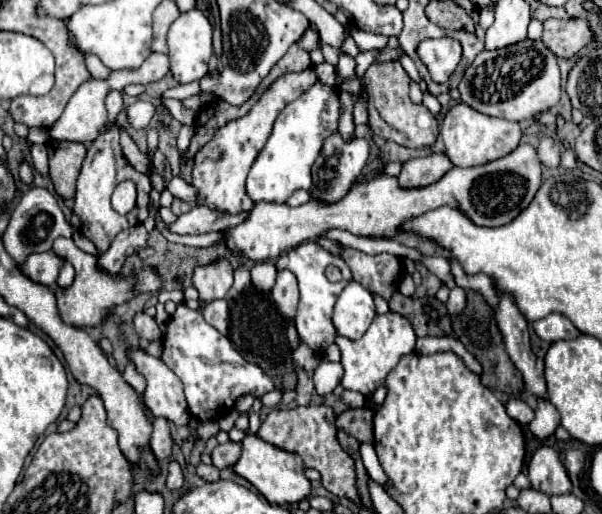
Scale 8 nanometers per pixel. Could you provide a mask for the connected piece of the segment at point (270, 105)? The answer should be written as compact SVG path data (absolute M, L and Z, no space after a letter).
M313 65L307 67L303 73L285 73L283 77L279 77L265 89L261 99L251 107L251 111L245 117L223 125L215 133L215 137L195 155L193 185L199 189L197 203L207 203L209 207L215 207L215 209L221 209L227 213L247 211L255 205L251 201L251 197L247 197L247 189L245 189L247 173L249 173L255 157L259 155L259 151L265 147L277 115L291 101L295 101L301 93L305 93L315 81L317 81L317 73L315 73Z

